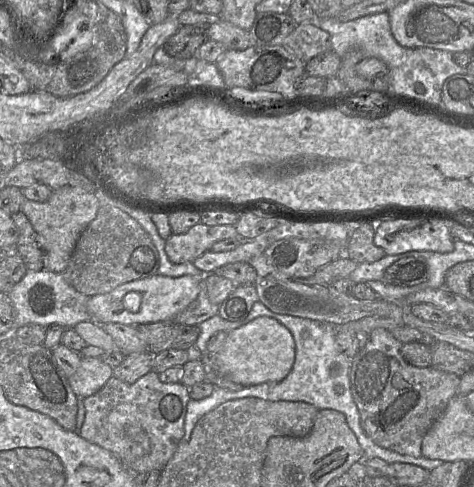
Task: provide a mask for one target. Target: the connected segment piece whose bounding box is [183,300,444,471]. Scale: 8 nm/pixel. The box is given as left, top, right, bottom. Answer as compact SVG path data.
M258 300L253 304L248 316L242 321L229 322L216 314L206 321L200 323L198 325L199 336L195 342L195 345L187 350L188 360L200 360L200 356L202 354L197 350L197 348L204 354L208 341L215 333L219 331L231 332L232 330L247 324L257 317L273 318L285 326L292 334L295 342L295 361L290 373L282 381L265 382L259 385L244 387L239 391L231 391L215 386L210 396L200 400L190 399L187 404L183 441L188 441L190 439L193 428L205 414L227 401L248 397L260 398L268 401L303 401L314 405L319 410L333 409L343 413L349 427L356 435L360 446L364 450L365 458L380 458L389 464L412 464L428 471L437 468L444 463L441 460L428 459L422 456L415 458L382 448L375 444L366 435L361 426L360 413L350 389L350 368L352 365L352 359L346 357L340 352L336 343L336 327L333 324L307 318L277 314L267 308L260 300Z

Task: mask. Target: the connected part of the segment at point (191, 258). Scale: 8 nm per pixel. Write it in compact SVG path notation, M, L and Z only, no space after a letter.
M199 222L184 234L172 234L166 240L165 251L175 264L193 263L210 251L214 243L237 236L234 225L208 226Z

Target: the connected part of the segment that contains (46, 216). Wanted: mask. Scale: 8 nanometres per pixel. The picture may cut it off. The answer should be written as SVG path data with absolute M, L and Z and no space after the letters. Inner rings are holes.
M65 185L53 190L47 201L24 200L21 211L27 216L45 255L45 269L54 273L63 273L68 266L78 239L85 228L97 215L100 202L95 191L82 190Z

